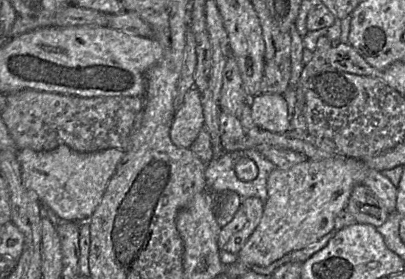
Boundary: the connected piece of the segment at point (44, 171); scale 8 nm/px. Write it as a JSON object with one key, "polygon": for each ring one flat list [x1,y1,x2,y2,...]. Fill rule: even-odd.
{"polygon":[[66,145,49,151,18,149,24,185,61,220,88,221,99,205,106,186,114,175,125,150,110,148,95,152,78,152]]}

